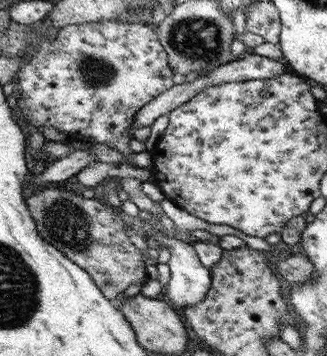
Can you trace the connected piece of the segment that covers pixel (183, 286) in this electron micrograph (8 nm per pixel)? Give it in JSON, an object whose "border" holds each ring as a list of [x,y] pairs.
{"border":[[[155,230],[155,241],[171,251],[171,258],[167,263],[171,276],[168,284],[164,286],[166,300],[178,310],[198,305],[212,286],[212,271],[202,266],[192,243],[176,240],[164,231]]]}

